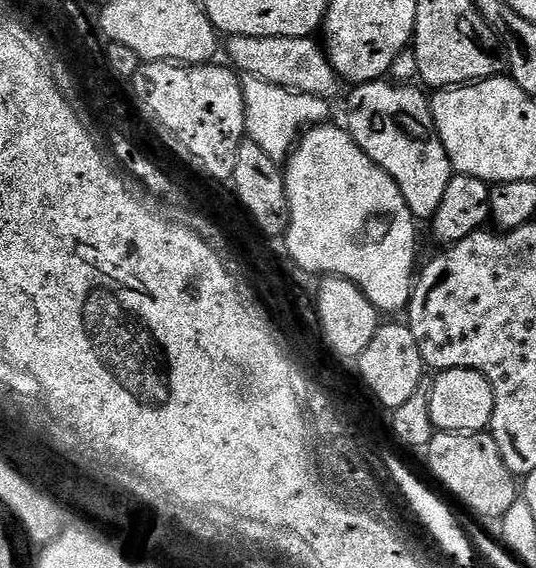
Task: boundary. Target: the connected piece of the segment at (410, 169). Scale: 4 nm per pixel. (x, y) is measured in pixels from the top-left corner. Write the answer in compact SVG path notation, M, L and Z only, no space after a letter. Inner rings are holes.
M376 79L373 83L358 83L350 91L353 92L345 103L345 111L349 114L349 136L356 141L359 149L363 149L363 153L367 153L367 157L371 157L371 161L375 161L375 165L382 167L392 177L395 185L399 185L399 193L403 193L403 201L407 201L407 209L411 209L414 220L432 220L455 172L447 157L447 149L443 149L443 141L437 136L430 96L425 96L426 92L420 86L385 79Z

